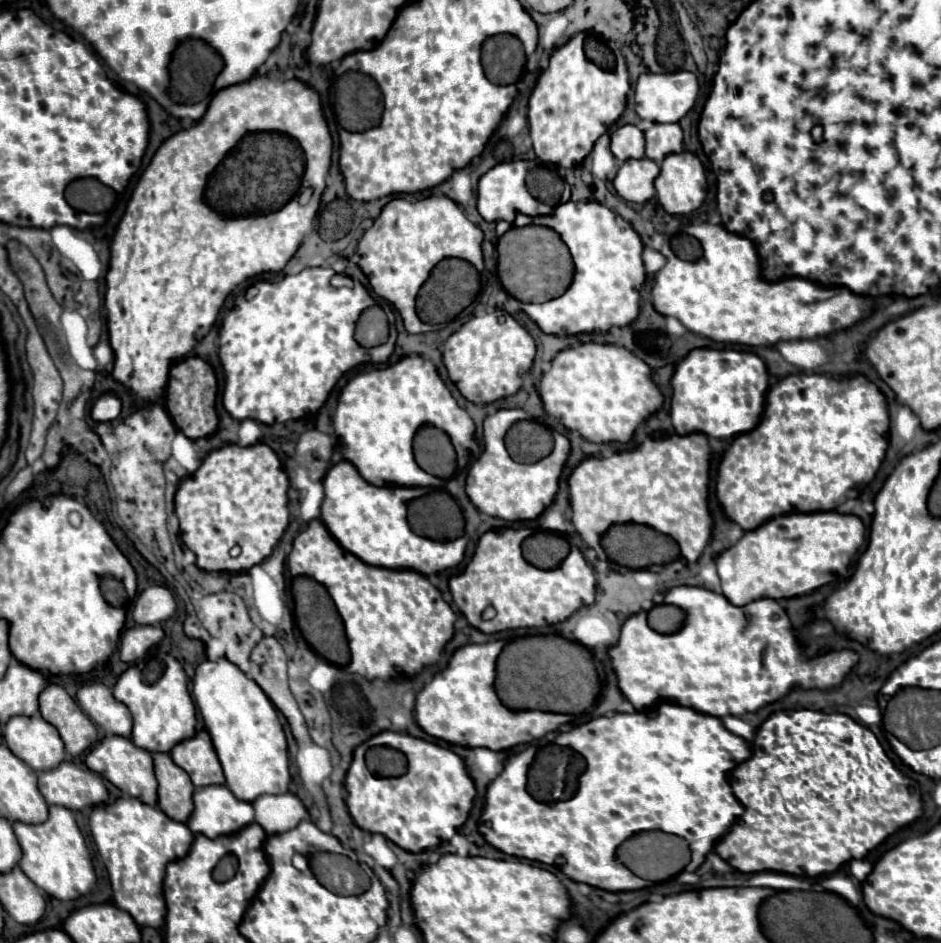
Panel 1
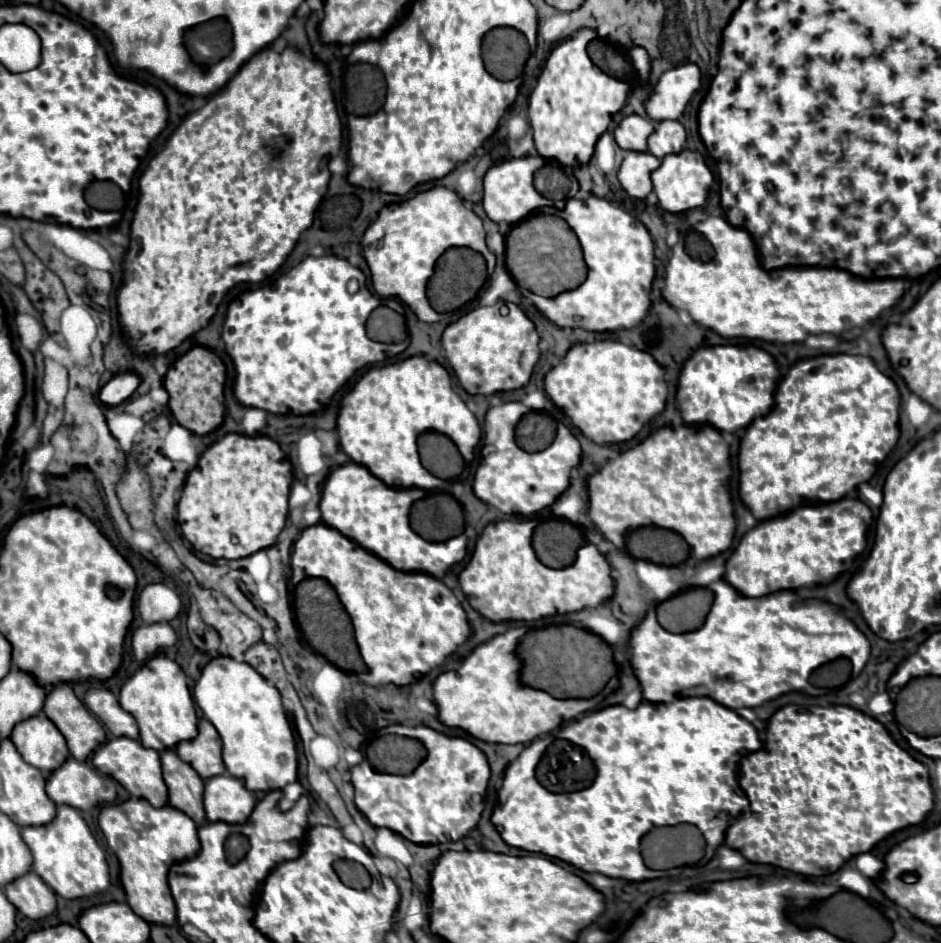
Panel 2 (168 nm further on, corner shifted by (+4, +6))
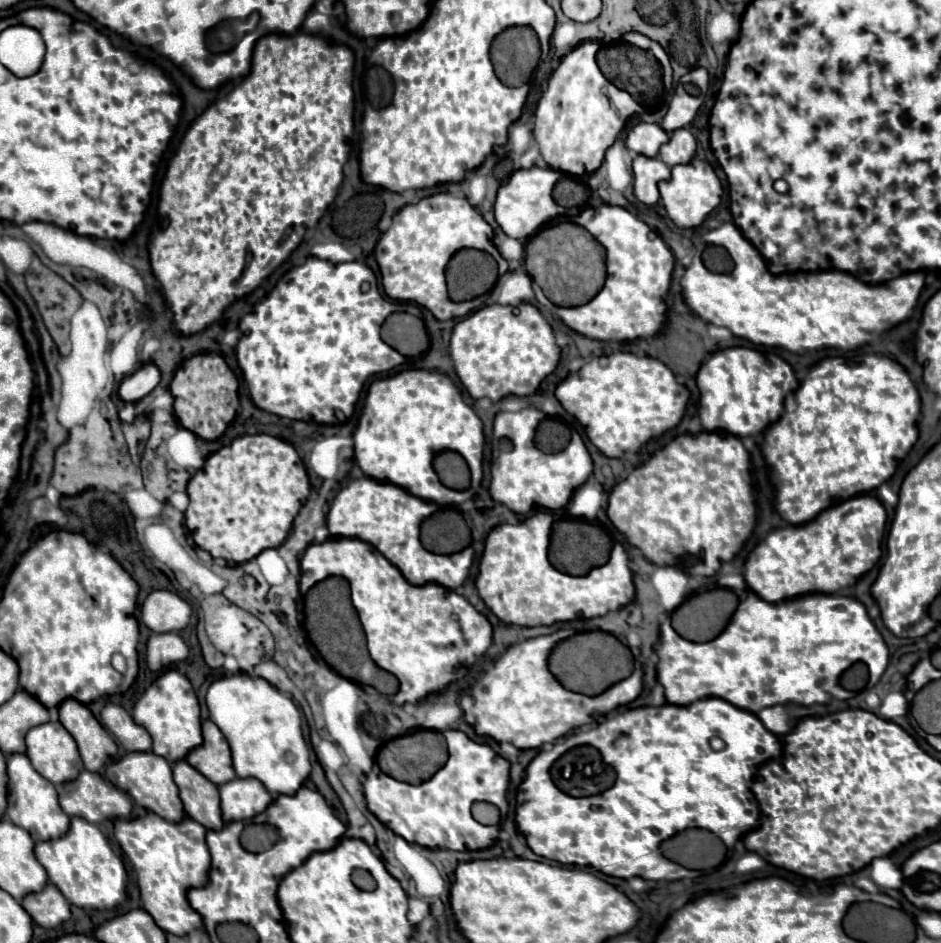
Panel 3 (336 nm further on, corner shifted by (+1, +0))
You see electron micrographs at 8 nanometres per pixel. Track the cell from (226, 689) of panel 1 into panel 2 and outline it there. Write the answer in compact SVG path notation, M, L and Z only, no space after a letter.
M215 657L205 665L193 695L223 739L223 761L229 775L245 779L247 789L265 793L297 781L297 743L281 695L251 665Z

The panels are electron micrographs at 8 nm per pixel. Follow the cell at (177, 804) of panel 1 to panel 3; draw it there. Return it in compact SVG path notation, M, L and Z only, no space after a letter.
M184 759L178 761L172 771L186 815L204 825L206 829L222 829L224 821L220 815L218 787L204 775L200 775Z

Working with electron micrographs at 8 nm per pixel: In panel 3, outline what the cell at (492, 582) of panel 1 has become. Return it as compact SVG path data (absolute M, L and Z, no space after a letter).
M539 511L530 519L516 523L516 525L498 525L486 537L484 555L480 559L480 573L476 577L476 589L486 607L504 623L520 625L520 627L540 627L552 625L556 621L570 621L570 619L592 619L606 615L608 611L618 611L620 607L628 605L634 599L634 583L632 573L628 569L628 555L622 545L614 545L610 559L606 565L592 567L588 575L572 577L566 573L556 571L548 561L548 541L550 529L557 516L551 511Z

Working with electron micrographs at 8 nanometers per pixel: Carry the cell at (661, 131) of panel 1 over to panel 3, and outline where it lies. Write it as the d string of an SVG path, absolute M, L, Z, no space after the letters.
M676 129L670 133L670 141L660 147L658 159L664 161L668 167L688 163L694 157L696 151L696 139L688 129Z

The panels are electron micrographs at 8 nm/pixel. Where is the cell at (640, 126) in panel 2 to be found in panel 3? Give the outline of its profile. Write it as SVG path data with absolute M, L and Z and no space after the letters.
M638 123L636 127L632 127L626 135L626 147L640 153L640 155L646 155L646 157L656 157L658 155L658 149L660 145L668 143L668 133L660 127L660 125L654 125L654 123Z

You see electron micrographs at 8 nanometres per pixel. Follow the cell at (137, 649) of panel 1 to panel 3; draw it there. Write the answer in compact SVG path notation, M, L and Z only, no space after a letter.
M154 633L146 641L146 663L150 671L162 671L170 663L184 661L188 647L178 633Z

